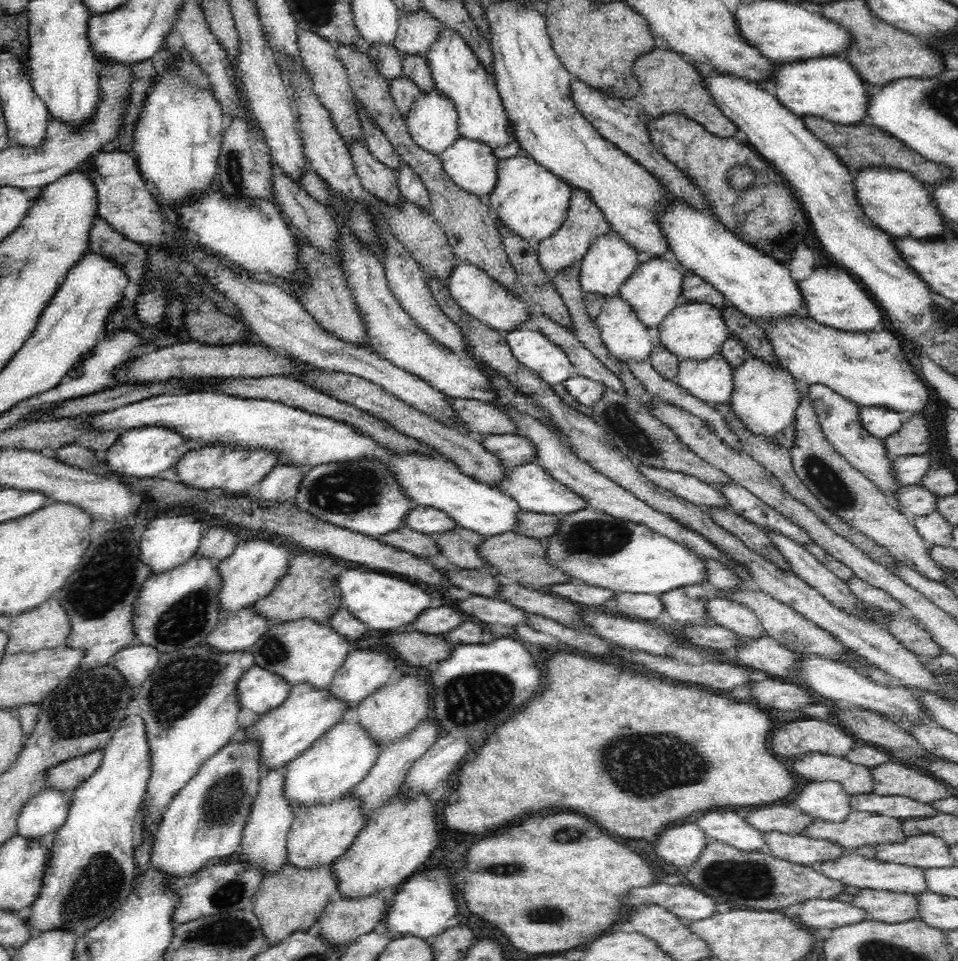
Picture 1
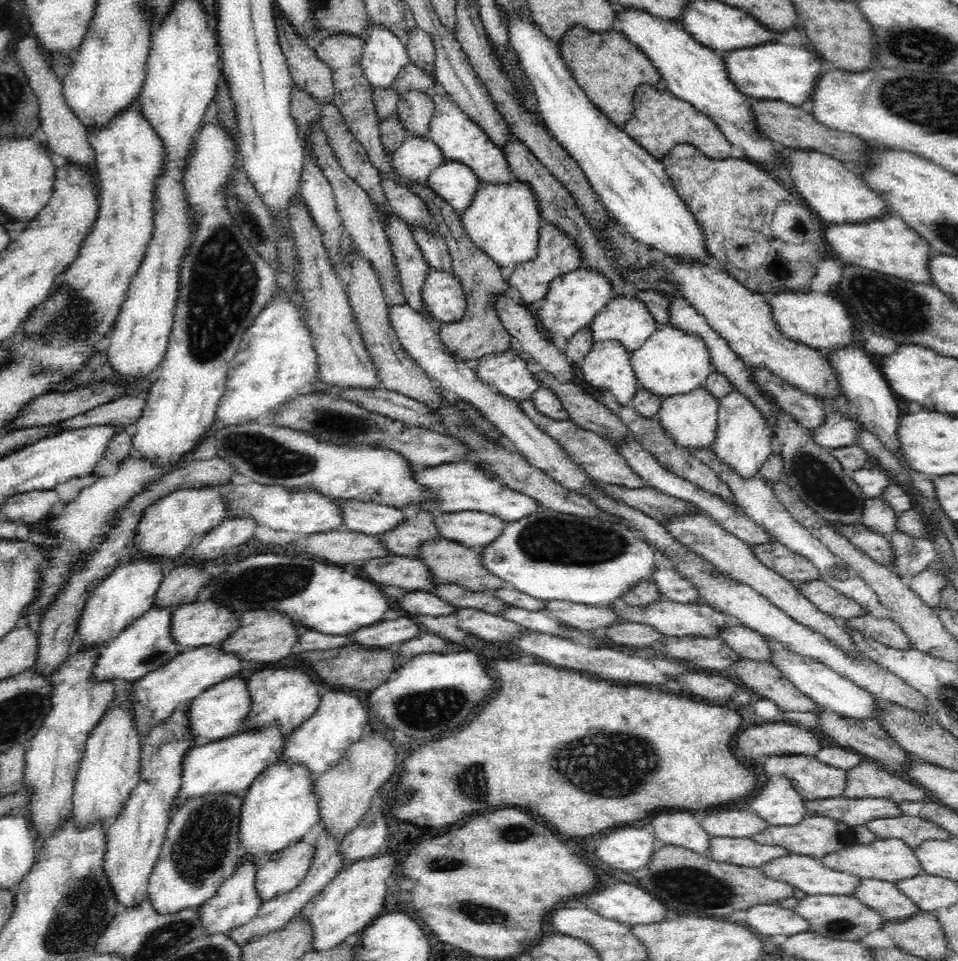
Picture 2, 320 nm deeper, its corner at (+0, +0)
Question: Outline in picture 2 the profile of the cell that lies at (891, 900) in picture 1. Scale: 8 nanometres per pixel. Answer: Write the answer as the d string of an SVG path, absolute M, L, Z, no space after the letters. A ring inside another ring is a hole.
M806 895L800 899L793 911L804 920L809 921L809 931L833 938L834 940L860 940L875 932L886 922L878 911L868 908L856 896L848 895Z

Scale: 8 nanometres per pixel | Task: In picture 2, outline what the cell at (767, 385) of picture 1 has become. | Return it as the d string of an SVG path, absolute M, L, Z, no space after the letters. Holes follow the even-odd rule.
M732 390L719 399L717 412L716 438L710 444L714 454L727 464L732 470L738 472L742 479L750 479L758 475L760 467L776 450L774 430L769 427L769 421L761 415L761 409L737 390Z

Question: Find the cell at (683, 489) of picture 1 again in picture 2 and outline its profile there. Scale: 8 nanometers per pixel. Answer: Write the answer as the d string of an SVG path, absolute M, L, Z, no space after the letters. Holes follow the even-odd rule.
M531 399L519 402L518 406L524 415L542 429L542 432L557 440L557 443L565 448L565 452L569 453L569 459L578 464L582 472L586 473L588 477L594 478L594 481L626 488L645 488L645 481L642 481L642 477L630 469L625 457L617 452L610 439L606 439L590 429L582 428L572 420L552 420L549 416L544 416L534 408Z

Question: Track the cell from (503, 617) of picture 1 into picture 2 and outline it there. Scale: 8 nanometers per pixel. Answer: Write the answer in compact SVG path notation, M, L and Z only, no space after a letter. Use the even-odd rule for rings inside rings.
M408 591L402 598L395 599L395 606L397 612L404 610L410 616L448 616L457 609L430 591Z

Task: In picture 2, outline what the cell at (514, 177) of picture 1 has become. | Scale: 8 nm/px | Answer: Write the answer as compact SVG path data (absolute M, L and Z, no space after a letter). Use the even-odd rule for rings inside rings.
M525 181L482 185L470 207L461 213L461 216L468 237L490 256L500 269L510 265L518 267L537 256L543 221L542 210L538 209L538 198L534 197L534 190L530 189Z

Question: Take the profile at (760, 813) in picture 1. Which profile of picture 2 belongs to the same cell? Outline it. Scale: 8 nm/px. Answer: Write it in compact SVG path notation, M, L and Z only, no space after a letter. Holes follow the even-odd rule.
M720 810L700 812L700 825L710 837L748 838L758 835L767 827L767 822L750 810Z

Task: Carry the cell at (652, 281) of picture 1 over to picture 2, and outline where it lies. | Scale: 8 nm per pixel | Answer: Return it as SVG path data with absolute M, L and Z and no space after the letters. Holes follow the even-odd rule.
M631 292L626 296L612 297L612 300L592 319L590 329L594 343L618 341L633 353L657 332L658 325L646 308L645 301L638 300Z

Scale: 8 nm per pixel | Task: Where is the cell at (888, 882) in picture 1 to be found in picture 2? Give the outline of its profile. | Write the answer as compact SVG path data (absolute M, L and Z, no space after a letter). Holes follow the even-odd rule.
M790 853L763 864L761 869L772 880L792 884L808 895L851 895L861 883L860 876L826 868L821 857Z

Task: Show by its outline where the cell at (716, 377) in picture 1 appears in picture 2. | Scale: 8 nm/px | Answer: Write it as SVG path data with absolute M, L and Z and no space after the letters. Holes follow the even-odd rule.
M700 386L700 388L694 388L692 392L664 397L656 415L670 440L691 452L694 448L707 448L716 438L718 407L719 399L712 396L707 388Z

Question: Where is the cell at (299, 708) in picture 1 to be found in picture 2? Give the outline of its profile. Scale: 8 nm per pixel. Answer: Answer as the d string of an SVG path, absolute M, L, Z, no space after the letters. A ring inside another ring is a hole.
M268 724L266 728L251 729L250 732L235 733L231 737L211 741L209 744L190 748L181 760L181 787L173 800L173 812L180 804L207 793L244 792L266 767L281 760L289 736L281 732L280 724Z

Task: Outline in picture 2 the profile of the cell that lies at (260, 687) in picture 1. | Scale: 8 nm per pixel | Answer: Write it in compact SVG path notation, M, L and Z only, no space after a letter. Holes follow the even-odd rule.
M236 676L219 684L214 684L197 698L194 698L188 707L189 728L194 731L194 745L202 746L211 741L221 740L231 737L235 733L240 733L245 716L252 712L250 706L253 702L249 693L247 682Z

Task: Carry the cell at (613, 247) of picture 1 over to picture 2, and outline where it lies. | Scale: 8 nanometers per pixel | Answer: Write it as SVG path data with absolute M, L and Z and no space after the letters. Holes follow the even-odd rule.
M578 268L554 279L545 294L544 305L535 311L542 328L546 328L548 338L552 339L560 334L568 340L578 330L589 326L598 312L614 297L611 284L612 280L596 269Z

